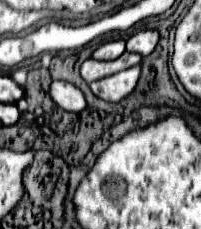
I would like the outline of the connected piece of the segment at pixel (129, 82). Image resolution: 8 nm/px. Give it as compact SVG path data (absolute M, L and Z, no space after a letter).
M133 66L133 68L121 70L117 74L113 74L113 76L95 80L95 82L89 84L89 88L101 100L119 102L119 100L123 100L125 96L129 96L135 90L135 84L139 80L139 72L141 72L141 66Z

